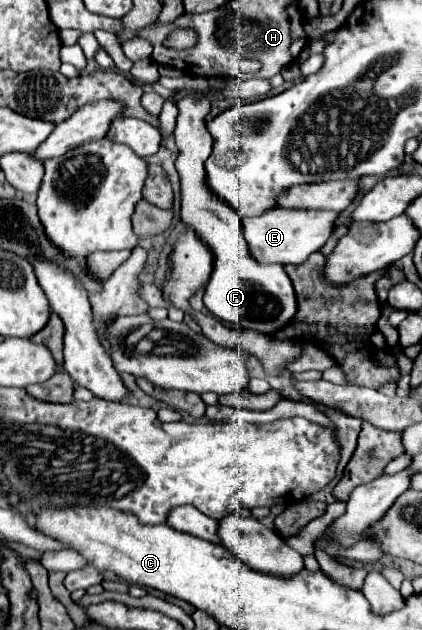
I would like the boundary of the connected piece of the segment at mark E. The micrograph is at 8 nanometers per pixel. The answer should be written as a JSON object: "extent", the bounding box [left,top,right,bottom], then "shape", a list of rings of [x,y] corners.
{"extent":[243,208,339,266],"shape":[[[273,208],[261,216],[243,218],[249,252],[253,252],[253,258],[259,264],[281,264],[281,266],[283,264],[301,264],[307,260],[309,254],[313,254],[327,242],[337,216],[339,216],[337,212],[327,212],[327,210]]]}

